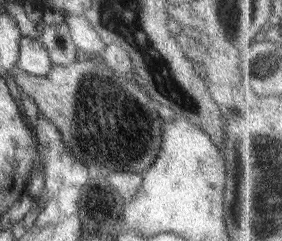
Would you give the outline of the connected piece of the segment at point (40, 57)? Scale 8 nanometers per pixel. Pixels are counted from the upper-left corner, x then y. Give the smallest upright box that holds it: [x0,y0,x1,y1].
[16,37,51,76]

